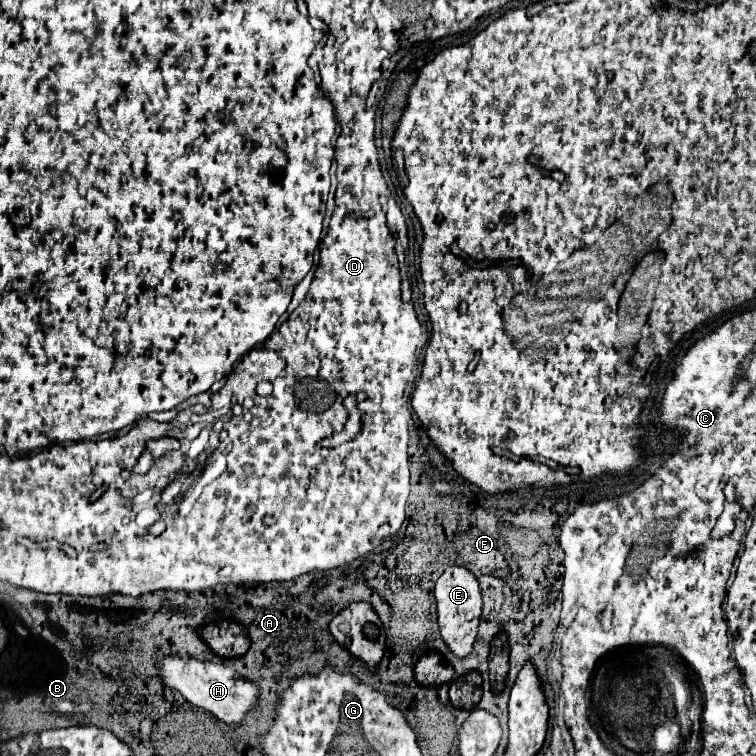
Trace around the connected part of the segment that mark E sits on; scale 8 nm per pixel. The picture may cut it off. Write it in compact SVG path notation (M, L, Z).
M463 566L447 568L435 584L435 600L437 600L437 618L439 632L447 648L455 658L467 658L473 652L475 636L479 634L479 618L481 618L481 588L477 578Z

